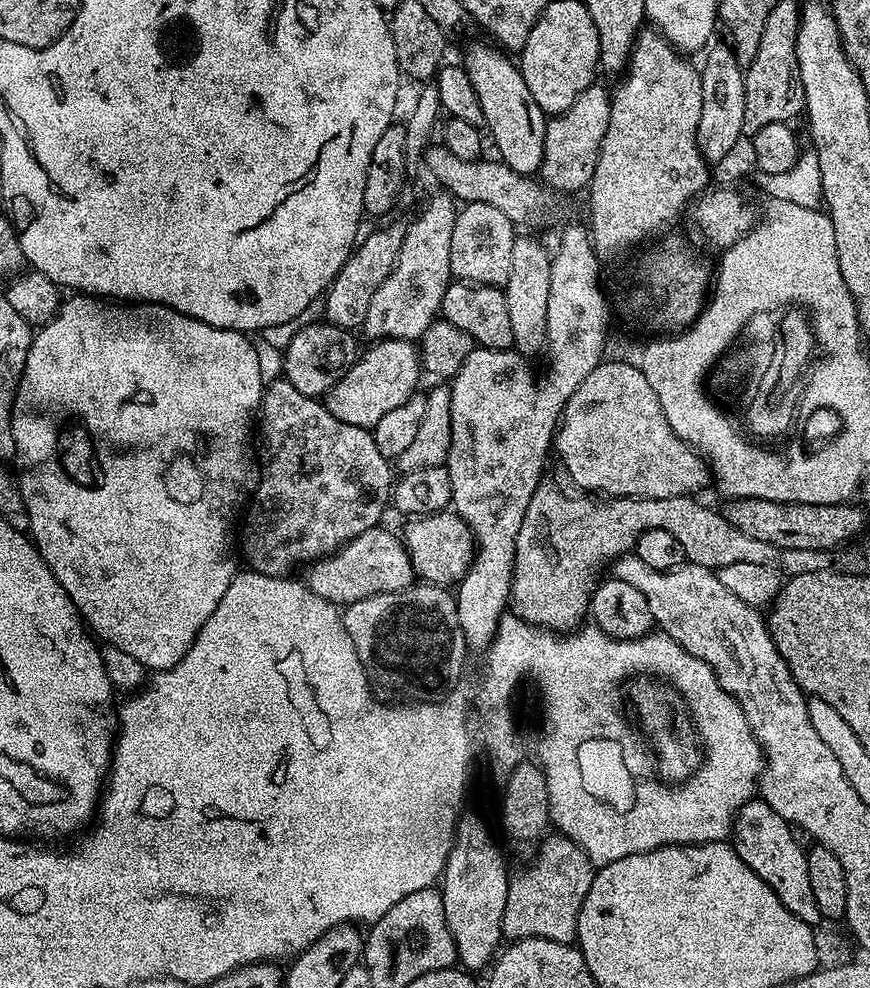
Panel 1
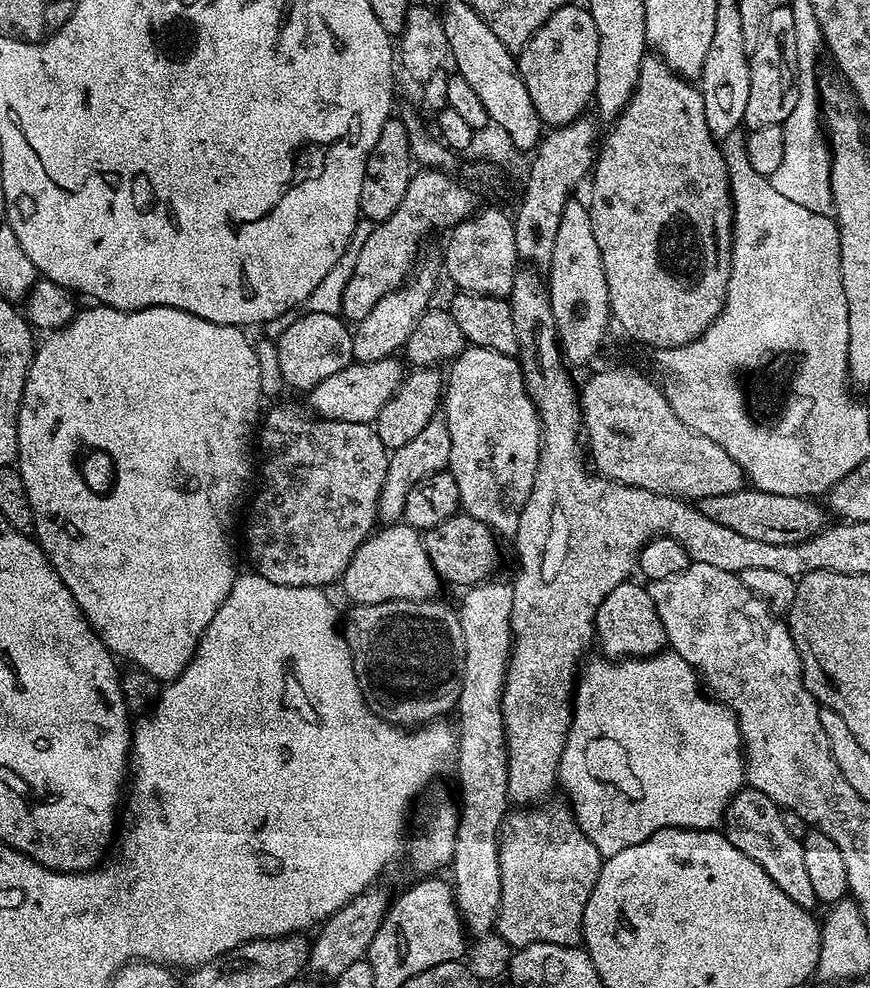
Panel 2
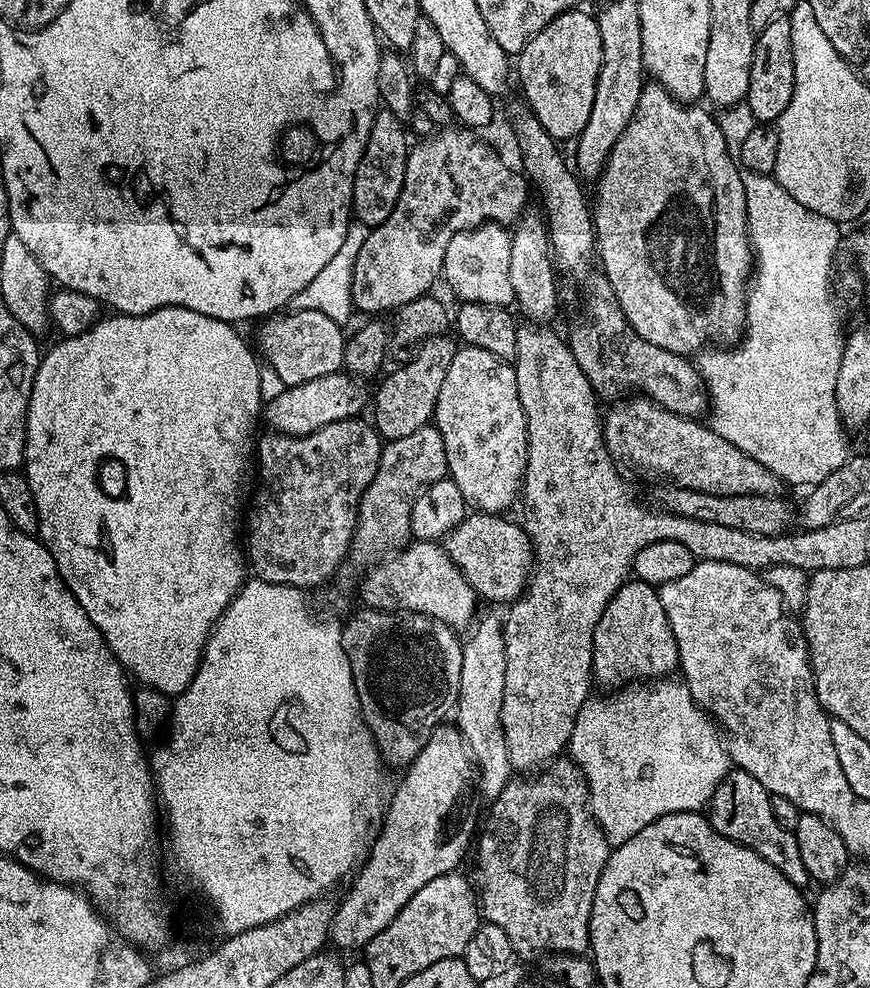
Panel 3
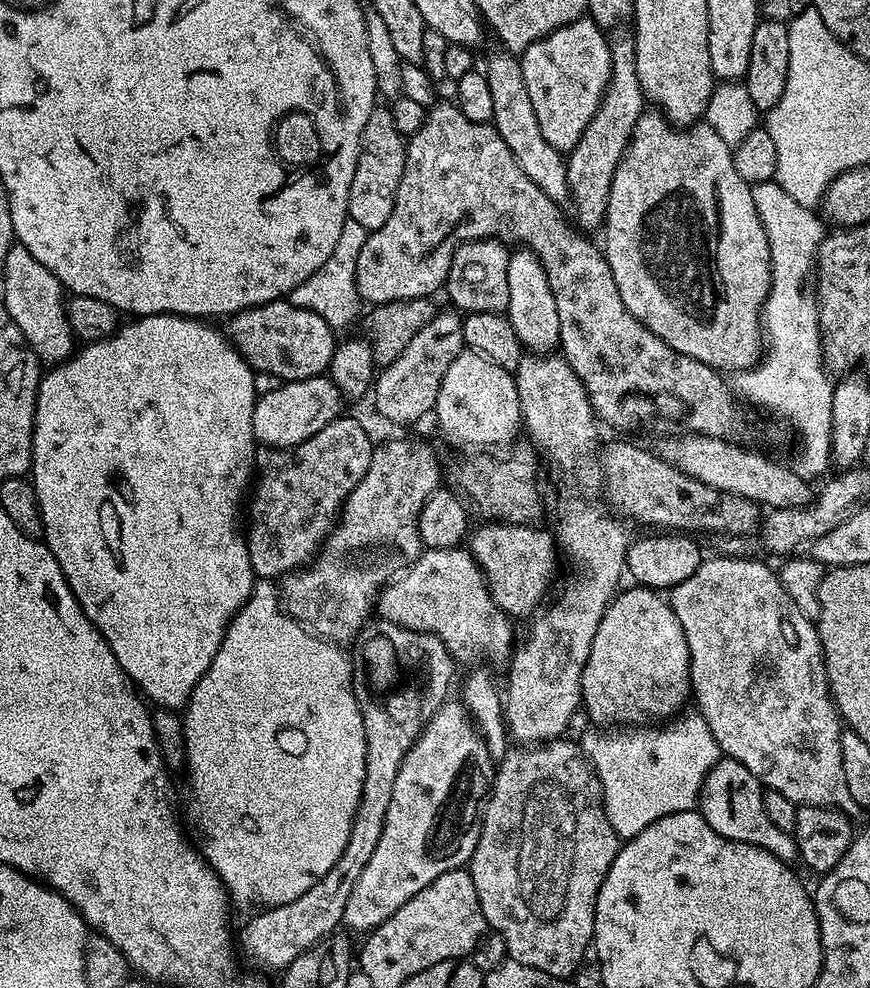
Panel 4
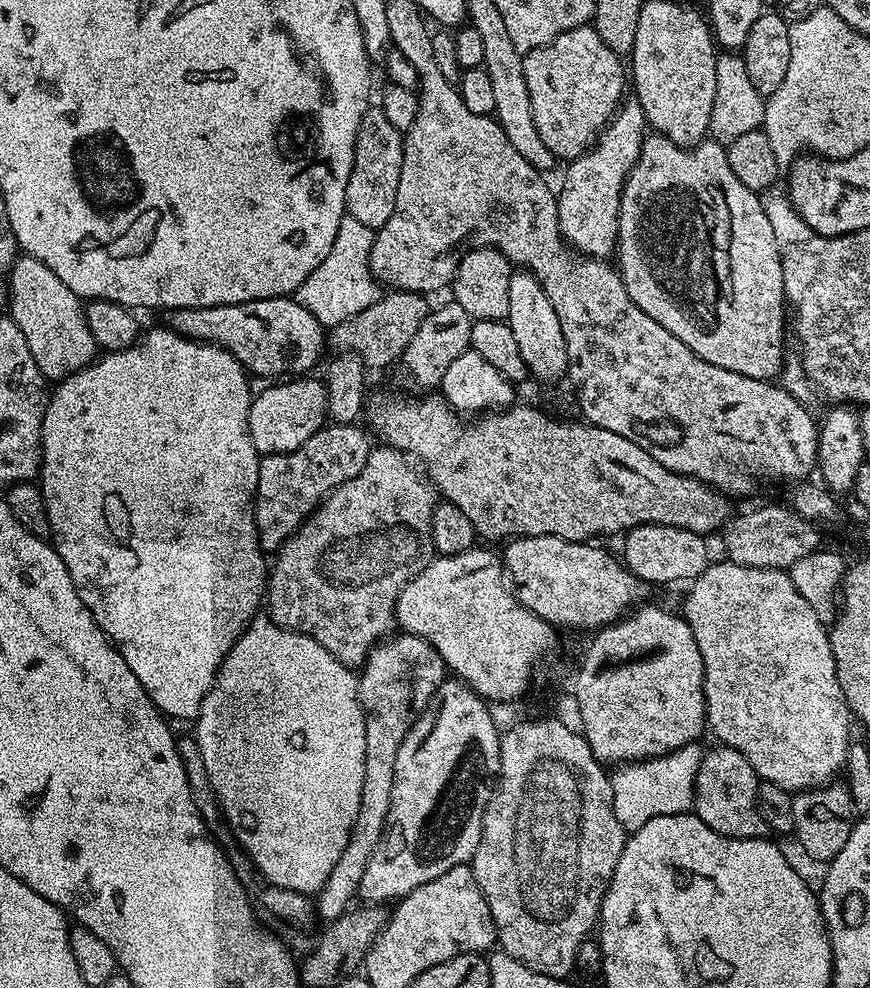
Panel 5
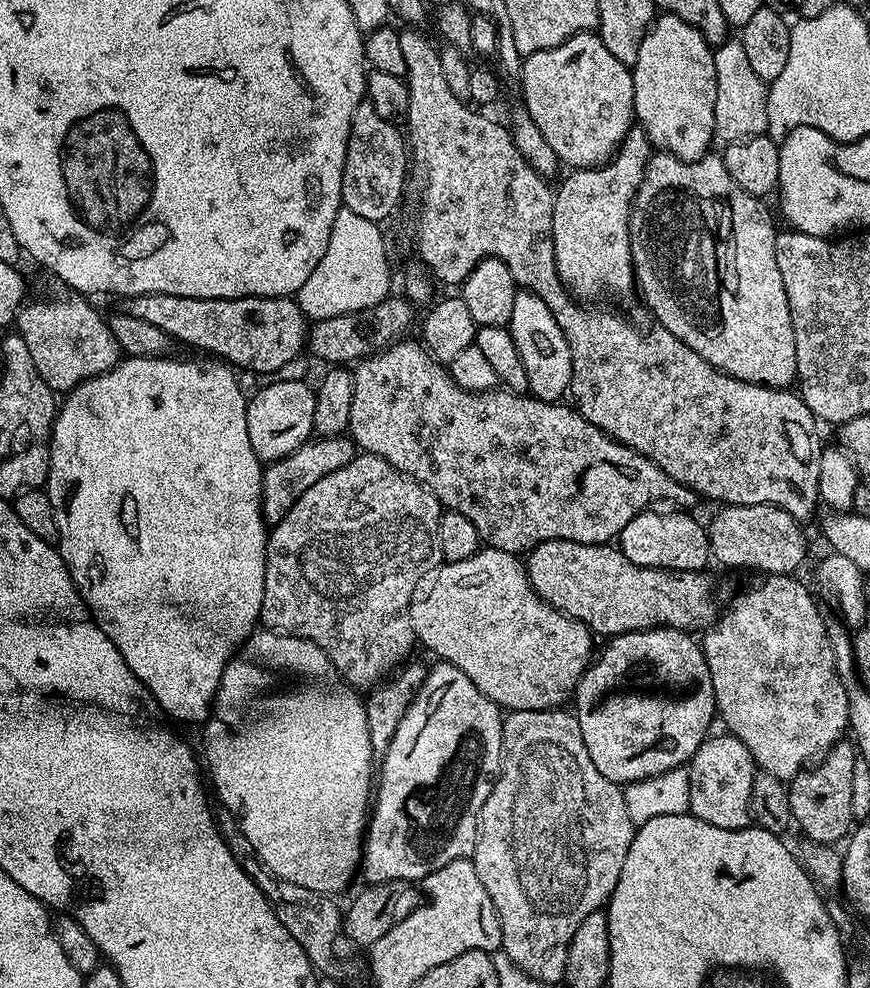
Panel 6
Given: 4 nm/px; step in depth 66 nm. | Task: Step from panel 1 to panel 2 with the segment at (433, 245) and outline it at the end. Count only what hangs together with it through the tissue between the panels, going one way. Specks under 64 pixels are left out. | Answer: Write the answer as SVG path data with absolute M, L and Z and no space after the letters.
M421 263L408 277L401 288L395 288L390 294L386 294L366 314L366 318L355 321L352 333L352 358L357 364L366 362L378 362L395 357L401 351L410 336L410 330L422 318L422 314L428 311L433 303L432 295L436 292L436 268L432 264Z

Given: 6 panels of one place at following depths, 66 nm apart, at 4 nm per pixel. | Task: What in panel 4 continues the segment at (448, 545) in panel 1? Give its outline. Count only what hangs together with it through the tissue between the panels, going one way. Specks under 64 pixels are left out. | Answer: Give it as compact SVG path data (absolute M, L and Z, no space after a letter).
M484 522L481 525L471 529L466 544L477 566L484 571L492 601L512 618L535 613L545 603L544 595L556 572L558 545L555 539L532 524Z

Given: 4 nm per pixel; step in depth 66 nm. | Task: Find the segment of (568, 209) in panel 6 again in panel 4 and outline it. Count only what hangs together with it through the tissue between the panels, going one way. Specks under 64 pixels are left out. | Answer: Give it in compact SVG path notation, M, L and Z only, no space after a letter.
M632 34L615 36L611 37L608 45L612 69L602 102L594 118L590 118L590 126L582 130L582 138L578 138L578 142L566 156L570 205L572 204L572 212L581 224L581 229L599 229L603 225L614 170L628 148L638 118L646 110L646 97L638 82L636 69L636 37Z

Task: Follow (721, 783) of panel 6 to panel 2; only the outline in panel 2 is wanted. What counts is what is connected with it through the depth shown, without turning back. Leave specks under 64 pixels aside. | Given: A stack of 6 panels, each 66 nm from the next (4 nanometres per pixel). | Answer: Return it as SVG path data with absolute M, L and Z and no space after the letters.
M745 786L728 801L728 809L724 812L722 821L724 837L746 858L754 858L766 874L775 882L782 891L798 906L809 910L817 907L818 901L814 889L810 887L810 878L806 874L806 862L802 862L803 843L790 830L786 830L781 809L766 794L762 794L757 788Z

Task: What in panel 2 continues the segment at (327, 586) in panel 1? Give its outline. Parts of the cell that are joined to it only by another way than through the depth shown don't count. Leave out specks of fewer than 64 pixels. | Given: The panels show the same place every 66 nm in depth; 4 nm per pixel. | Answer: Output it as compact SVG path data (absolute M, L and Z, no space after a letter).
M392 522L373 531L358 546L354 558L346 566L342 577L344 592L353 605L381 604L395 600L430 600L437 595L442 580L424 549L421 533L403 522Z

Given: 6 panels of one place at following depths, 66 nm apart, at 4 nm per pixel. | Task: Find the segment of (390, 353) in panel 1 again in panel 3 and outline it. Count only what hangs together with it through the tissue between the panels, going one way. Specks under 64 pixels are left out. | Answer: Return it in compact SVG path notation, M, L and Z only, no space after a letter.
M343 371L335 372L334 374L326 374L322 378L310 378L310 382L302 382L301 384L293 384L291 386L281 387L279 390L280 393L277 394L276 397L273 398L272 401L265 403L262 408L262 420L263 423L268 423L267 426L273 432L280 432L284 436L305 436L306 434L310 434L314 430L318 430L322 426L330 426L330 422L342 422L343 420L354 420L357 419L361 415L360 411L364 408L364 403L369 403L370 400L370 392L367 392L366 389L363 388L361 381L357 379L357 377L349 376L345 374Z

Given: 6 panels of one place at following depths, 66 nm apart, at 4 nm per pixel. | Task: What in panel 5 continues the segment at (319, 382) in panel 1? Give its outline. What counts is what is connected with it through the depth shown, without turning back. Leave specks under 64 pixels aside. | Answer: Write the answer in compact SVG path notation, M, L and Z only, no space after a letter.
M279 296L226 306L174 308L167 313L167 327L180 336L217 344L244 367L245 373L268 378L308 374L326 352L326 328L295 298Z

